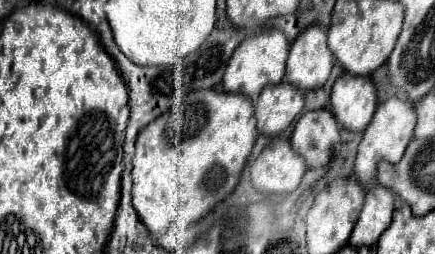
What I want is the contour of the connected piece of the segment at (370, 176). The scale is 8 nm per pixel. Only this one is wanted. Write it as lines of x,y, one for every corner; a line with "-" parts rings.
390,97
388,101
378,105
370,125
364,131
364,137
358,145
358,155
354,161
354,175
366,189
376,183
376,169
380,161
398,163
402,159
408,143
414,137
414,125
416,125
416,111
410,101
404,101
400,97

